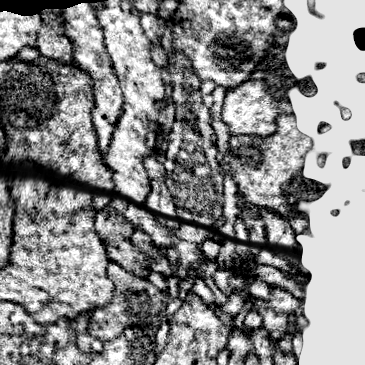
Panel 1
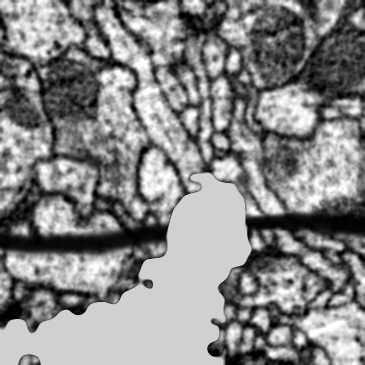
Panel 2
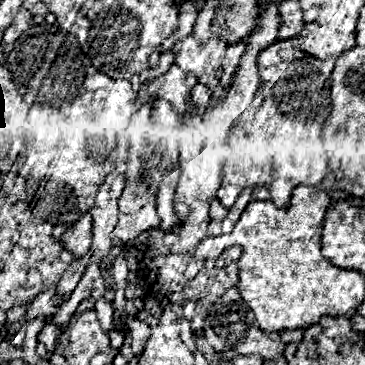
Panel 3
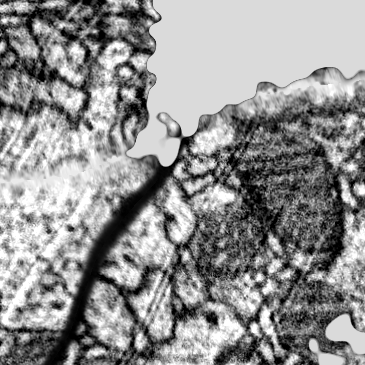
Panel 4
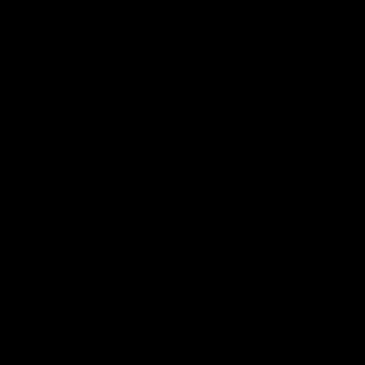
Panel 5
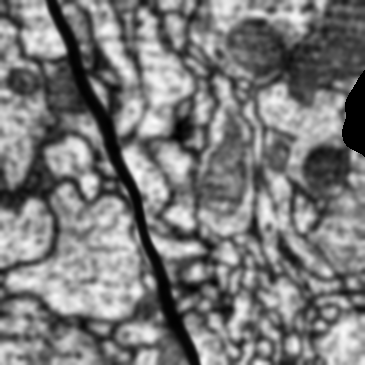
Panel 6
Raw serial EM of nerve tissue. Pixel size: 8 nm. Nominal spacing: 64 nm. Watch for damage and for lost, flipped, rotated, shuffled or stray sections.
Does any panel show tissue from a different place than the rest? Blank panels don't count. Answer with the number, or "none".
4

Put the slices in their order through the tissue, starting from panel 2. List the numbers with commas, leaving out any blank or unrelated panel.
2, 3, 6, 1

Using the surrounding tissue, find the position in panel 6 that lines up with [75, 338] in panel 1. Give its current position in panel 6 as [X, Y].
[97, 336]

